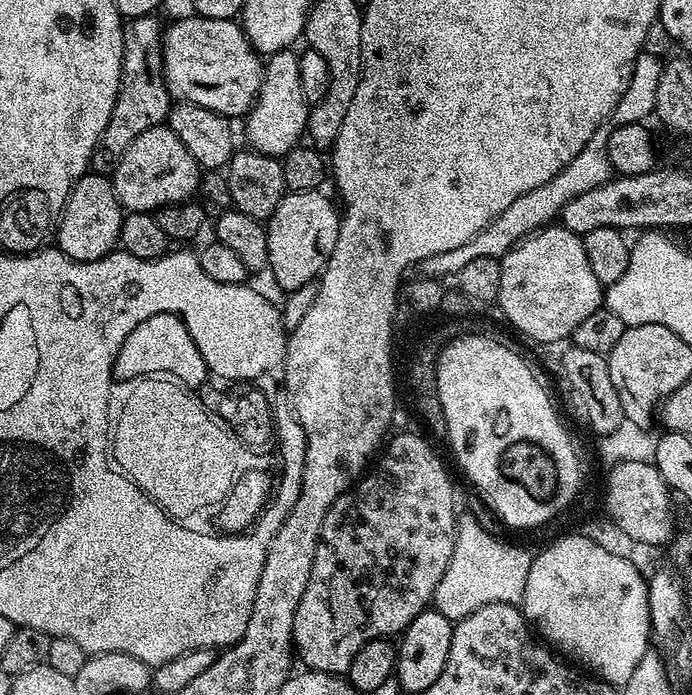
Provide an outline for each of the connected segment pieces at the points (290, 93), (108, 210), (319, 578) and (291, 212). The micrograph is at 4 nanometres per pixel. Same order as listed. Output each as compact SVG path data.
M295 51L273 52L264 64L260 94L243 121L251 151L283 158L291 148L301 143L308 127L309 102L302 94L302 78L298 78L299 55Z
M85 174L72 187L68 201L64 204L60 223L54 233L55 243L71 260L97 260L108 255L119 245L120 227L125 215L125 209L120 207L111 179L108 176Z
M400 432L396 437L394 436L387 441L382 455L375 461L376 469L374 469L374 464L371 471L359 483L341 494L330 506L326 514L326 522L322 522L318 550L314 554L314 566L310 570L310 582L306 582L306 594L302 594L302 602L298 602L298 614L294 614L294 630L292 631L292 643L298 653L299 663L301 660L304 663L303 667L313 672L347 673L350 662L354 662L354 654L358 654L358 650L362 650L366 642L399 637L404 629L410 626L410 622L414 622L414 618L418 618L418 614L432 604L434 590L438 582L442 582L442 574L446 574L446 566L450 566L450 558L454 554L458 519L456 492L452 489L452 480L448 477L439 454L422 437L415 436L412 432Z
M320 190L285 191L282 202L278 202L278 210L274 210L274 214L266 222L267 271L272 272L277 286L284 294L311 285L328 265L330 254L334 254L334 242L338 242L341 213L334 200L332 205L331 198L323 196L322 193Z

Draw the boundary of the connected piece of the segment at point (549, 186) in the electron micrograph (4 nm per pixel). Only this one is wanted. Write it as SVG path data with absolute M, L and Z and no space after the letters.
M641 51L640 55L636 57L636 61L632 63L632 76L628 79L628 85L622 98L618 98L618 106L614 106L607 126L599 128L590 138L590 142L586 142L586 146L582 146L582 150L578 150L578 154L574 154L570 163L557 176L550 178L550 182L546 182L546 186L538 186L538 190L530 190L530 194L522 194L522 198L510 202L510 206L506 206L506 210L502 210L502 214L498 214L498 218L494 218L494 222L485 226L473 240L466 242L466 246L454 246L454 250L434 254L429 260L424 261L422 268L429 277L445 278L444 276L448 276L448 278L452 278L462 270L462 266L466 266L466 262L470 262L474 258L505 256L525 236L530 236L541 228L549 227L559 217L566 202L578 198L578 194L586 194L586 190L594 190L594 186L602 186L608 180L613 179L614 173L610 166L610 154L608 153L608 139L612 129L647 121L647 116L651 117L656 110L658 78L662 78L664 64L654 53L648 51Z

